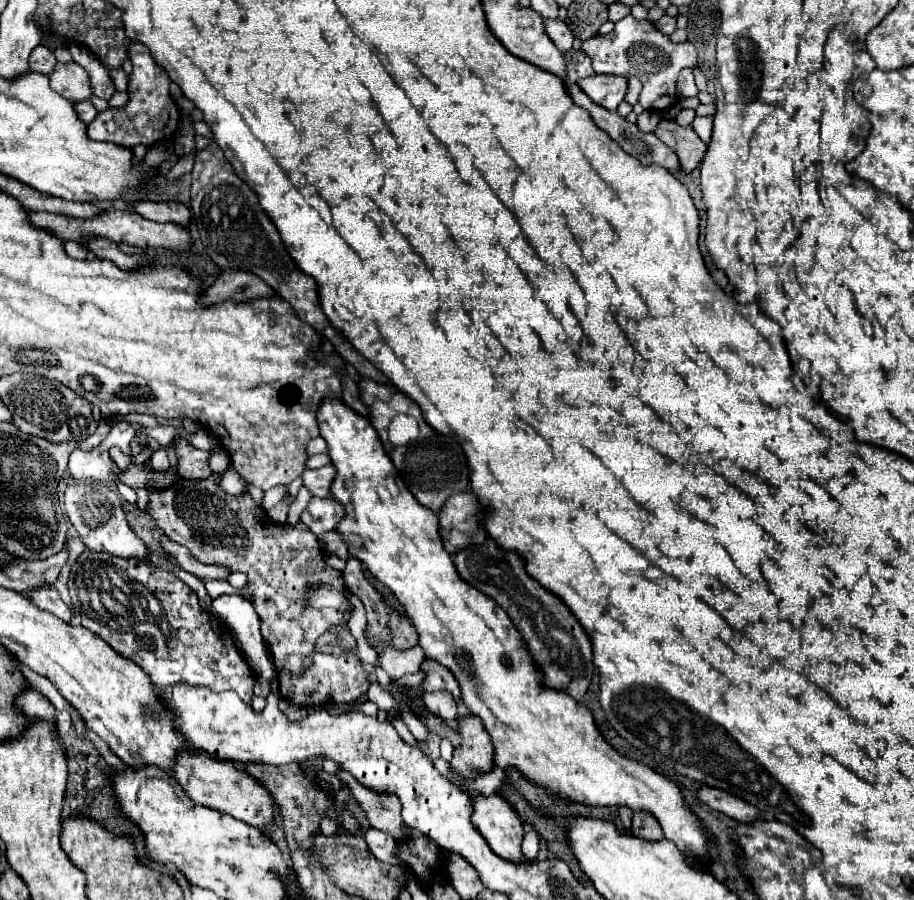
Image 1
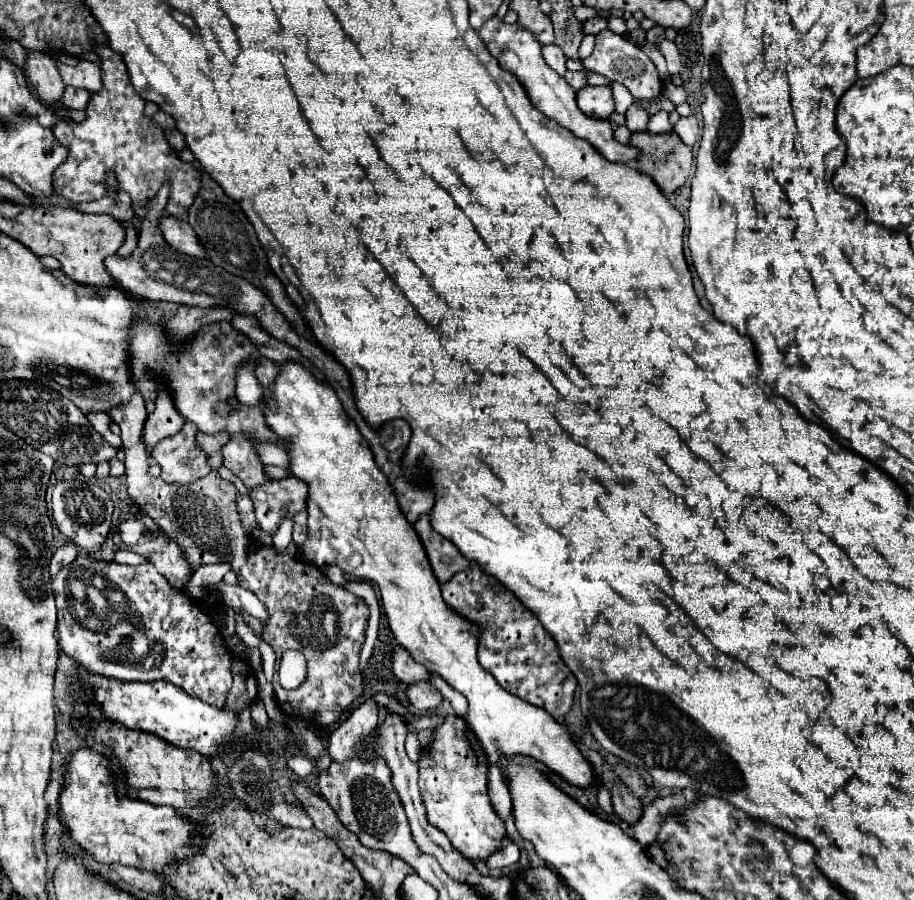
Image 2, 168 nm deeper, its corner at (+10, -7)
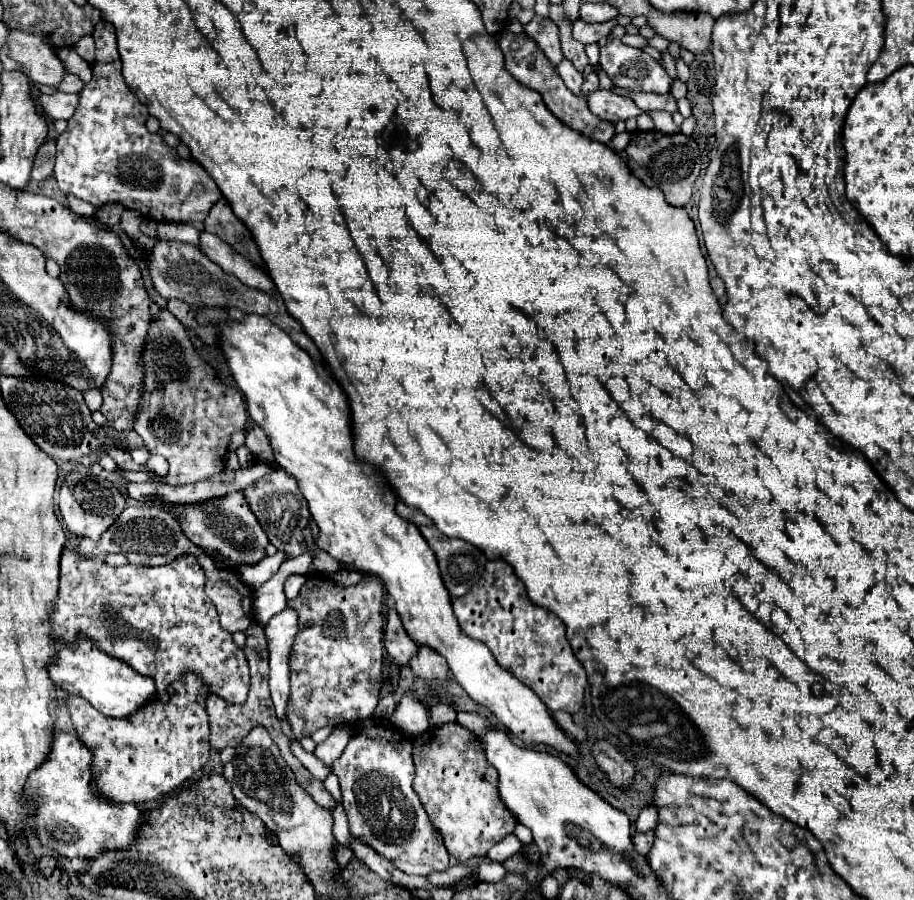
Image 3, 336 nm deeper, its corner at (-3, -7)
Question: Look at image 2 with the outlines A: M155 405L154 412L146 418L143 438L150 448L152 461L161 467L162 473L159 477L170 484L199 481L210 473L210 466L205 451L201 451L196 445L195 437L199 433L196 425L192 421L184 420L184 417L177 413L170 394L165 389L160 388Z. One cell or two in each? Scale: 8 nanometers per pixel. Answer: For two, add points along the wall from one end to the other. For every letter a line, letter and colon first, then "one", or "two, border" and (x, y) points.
A: two, border (185, 420), (183, 427), (178, 432), (162, 438), (150, 449)

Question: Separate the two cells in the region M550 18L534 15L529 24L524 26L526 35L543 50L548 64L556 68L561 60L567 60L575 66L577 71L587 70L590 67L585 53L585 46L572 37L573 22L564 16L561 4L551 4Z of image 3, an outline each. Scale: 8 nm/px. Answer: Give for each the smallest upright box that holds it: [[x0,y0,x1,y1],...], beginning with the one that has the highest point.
[[549,4,590,71],[524,15,564,68]]

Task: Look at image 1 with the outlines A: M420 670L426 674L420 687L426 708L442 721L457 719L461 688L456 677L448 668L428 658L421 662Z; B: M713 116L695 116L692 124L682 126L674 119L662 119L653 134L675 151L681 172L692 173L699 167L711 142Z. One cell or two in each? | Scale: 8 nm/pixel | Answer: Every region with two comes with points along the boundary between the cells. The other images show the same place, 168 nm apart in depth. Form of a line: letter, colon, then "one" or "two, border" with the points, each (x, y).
A: two, border (423, 691), (446, 689), (457, 702)
B: two, border (691, 124), (693, 131), (706, 145)

